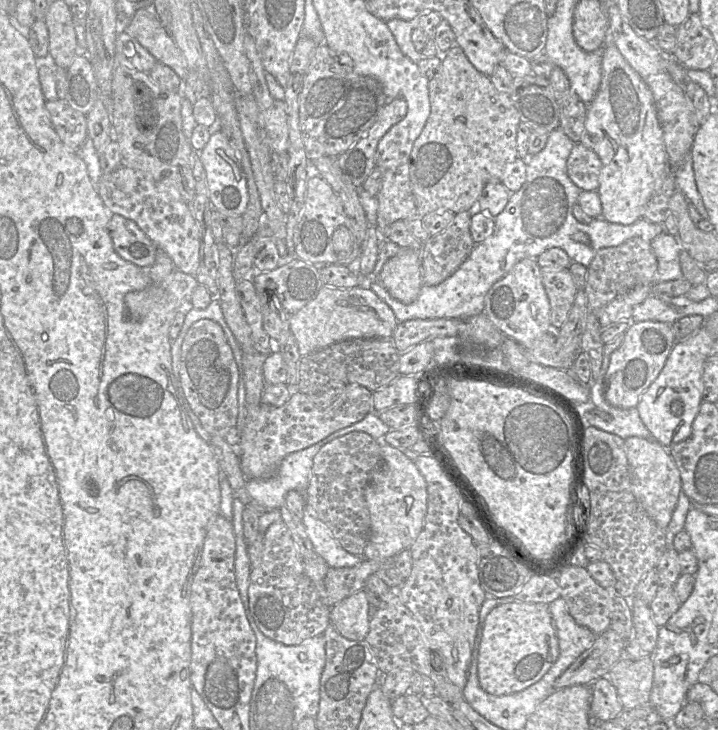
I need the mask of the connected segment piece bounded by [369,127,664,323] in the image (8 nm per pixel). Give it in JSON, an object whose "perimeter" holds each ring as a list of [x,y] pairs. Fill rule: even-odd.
{"perimeter":[[[561,127],[549,133],[545,147],[526,159],[526,180],[517,192],[511,193],[504,210],[494,218],[493,233],[483,242],[475,244],[467,259],[443,282],[435,286],[423,284],[418,298],[411,304],[394,299],[376,282],[372,282],[369,289],[391,308],[398,323],[413,319],[466,320],[484,312],[485,296],[489,289],[524,258],[537,259],[545,250],[559,247],[572,262],[588,267],[602,248],[618,246],[633,237],[651,242],[664,231],[662,224],[645,218],[630,225],[610,223],[602,218],[593,218],[589,224],[578,222],[572,210],[578,203],[581,190],[567,175],[567,159],[574,144]],[[578,231],[589,236],[589,244],[572,239],[572,235]]]}

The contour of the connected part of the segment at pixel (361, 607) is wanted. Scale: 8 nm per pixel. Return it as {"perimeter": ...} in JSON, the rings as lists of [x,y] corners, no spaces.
{"perimeter":[[[359,590],[330,608],[330,623],[346,639],[364,640],[369,631],[368,606],[364,590]]]}

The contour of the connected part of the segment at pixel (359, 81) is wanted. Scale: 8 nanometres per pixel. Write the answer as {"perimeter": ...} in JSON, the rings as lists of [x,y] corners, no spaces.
{"perimeter":[[[319,44],[307,69],[299,94],[299,125],[309,160],[321,156],[337,157],[358,142],[372,127],[388,102],[379,81],[358,75],[340,64],[338,56],[326,45]]]}

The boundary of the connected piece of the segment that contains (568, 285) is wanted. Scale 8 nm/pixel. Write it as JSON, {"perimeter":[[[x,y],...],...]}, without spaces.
{"perimeter":[[[541,269],[542,283],[550,304],[550,323],[552,330],[559,330],[567,320],[577,293],[569,269]]]}

